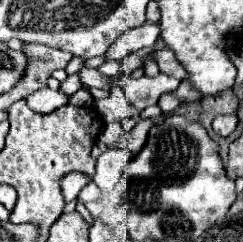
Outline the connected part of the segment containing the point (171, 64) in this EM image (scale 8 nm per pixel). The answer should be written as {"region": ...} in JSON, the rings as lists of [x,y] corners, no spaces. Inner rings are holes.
{"region":[[[168,48],[156,50],[154,58],[156,58],[156,62],[158,62],[162,74],[174,76],[174,78],[178,78],[178,80],[184,80],[184,78],[188,76],[188,72],[186,72],[186,70],[182,68],[182,64],[176,60],[176,56],[174,56],[172,50],[168,50]]]}

